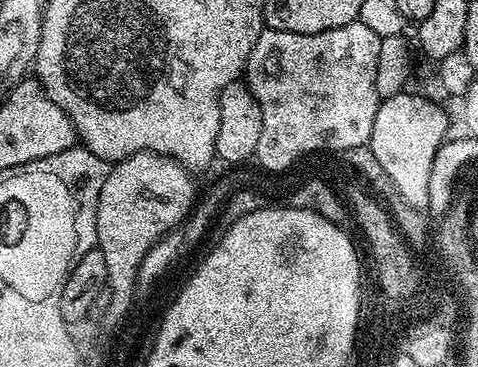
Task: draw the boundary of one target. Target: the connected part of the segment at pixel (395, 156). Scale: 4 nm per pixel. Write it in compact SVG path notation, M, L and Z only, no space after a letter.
M402 91L394 97L386 97L378 104L375 127L367 148L379 159L379 167L387 171L391 183L403 195L407 203L421 211L427 206L427 183L431 183L431 163L445 140L449 129L449 117L433 101L416 97L410 91Z

